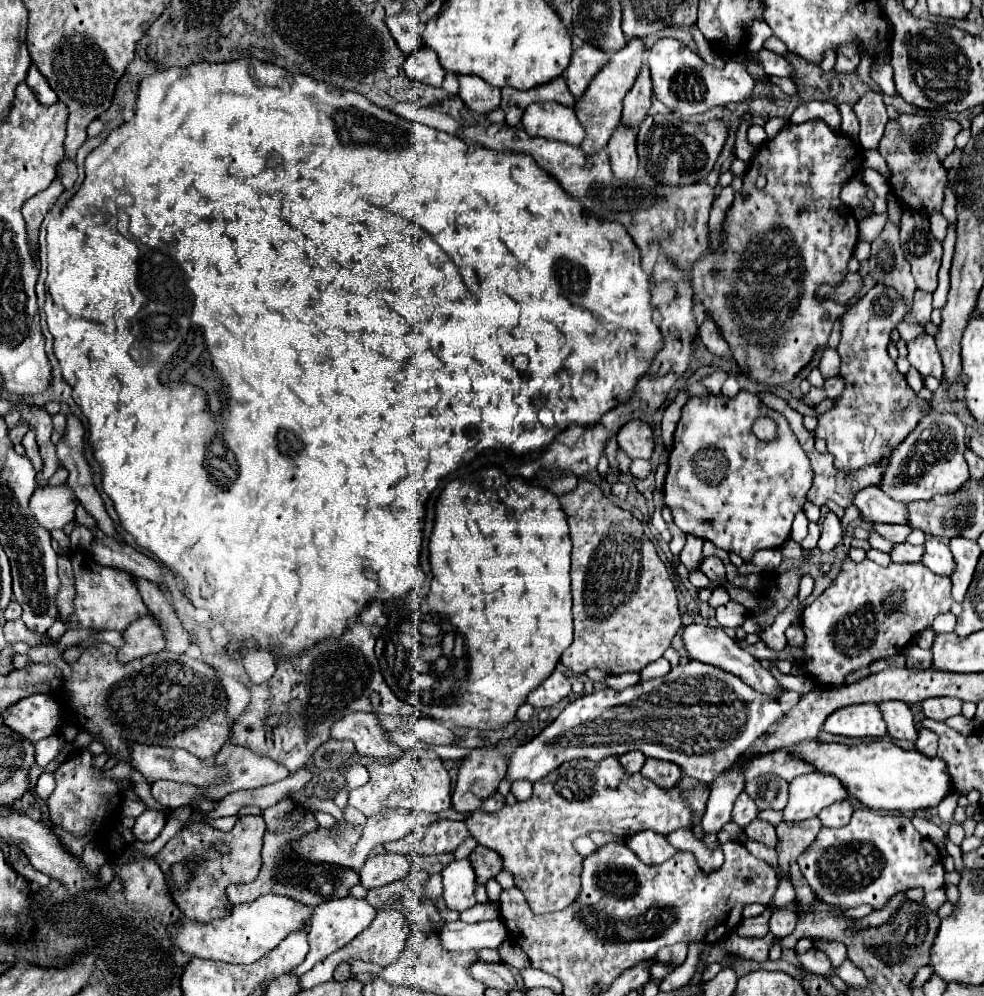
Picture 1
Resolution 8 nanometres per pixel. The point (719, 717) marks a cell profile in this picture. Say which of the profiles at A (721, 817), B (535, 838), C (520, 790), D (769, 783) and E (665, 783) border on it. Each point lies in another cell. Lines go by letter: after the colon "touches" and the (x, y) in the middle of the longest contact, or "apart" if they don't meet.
A: touches (719, 774)
B: touches (574, 761)
C: touches (524, 778)
D: apart
E: touches (669, 762)

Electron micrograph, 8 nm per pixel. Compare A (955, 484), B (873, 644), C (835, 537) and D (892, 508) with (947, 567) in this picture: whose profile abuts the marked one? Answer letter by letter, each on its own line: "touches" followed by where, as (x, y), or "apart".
A: apart
B: touches (934, 572)
C: apart
D: apart

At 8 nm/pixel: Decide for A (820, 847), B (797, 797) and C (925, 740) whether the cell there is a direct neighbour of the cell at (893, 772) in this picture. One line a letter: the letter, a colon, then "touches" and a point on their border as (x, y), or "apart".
A: touches (887, 812)
B: touches (837, 778)
C: touches (925, 754)

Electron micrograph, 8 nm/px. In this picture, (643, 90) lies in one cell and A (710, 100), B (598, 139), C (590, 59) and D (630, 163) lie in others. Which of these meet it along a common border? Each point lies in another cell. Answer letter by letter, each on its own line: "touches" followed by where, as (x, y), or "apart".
A: touches (650, 77)
B: touches (628, 90)
C: apart
D: touches (627, 126)

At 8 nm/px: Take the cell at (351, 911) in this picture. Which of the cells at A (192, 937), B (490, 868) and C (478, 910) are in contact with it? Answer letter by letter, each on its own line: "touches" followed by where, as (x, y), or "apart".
A: touches (311, 918)
B: apart
C: apart

